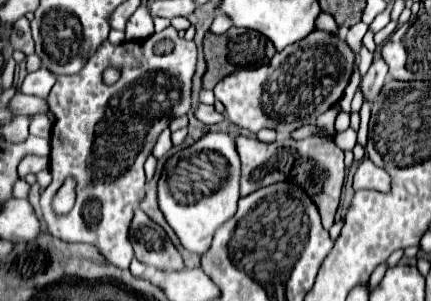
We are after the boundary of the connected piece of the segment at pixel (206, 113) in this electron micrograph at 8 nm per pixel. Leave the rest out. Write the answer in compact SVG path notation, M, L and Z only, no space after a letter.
M199 105L199 107L193 111L193 115L195 115L201 123L205 123L205 125L215 125L215 123L223 121L223 115L219 115L211 105Z

